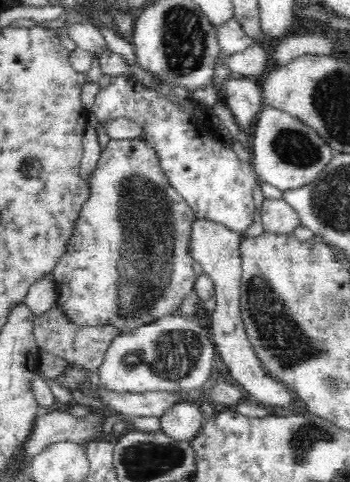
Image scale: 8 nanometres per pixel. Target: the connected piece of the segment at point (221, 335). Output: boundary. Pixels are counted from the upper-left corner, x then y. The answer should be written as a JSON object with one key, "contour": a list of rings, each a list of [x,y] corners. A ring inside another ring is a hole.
{"contour":[[[196,219],[191,226],[190,253],[193,260],[200,264],[203,272],[209,275],[214,282],[214,296],[216,306],[212,311],[211,318],[211,340],[215,354],[218,355],[225,366],[229,369],[231,376],[243,386],[249,394],[252,402],[258,403],[266,408],[276,406],[278,409],[291,408],[293,396],[289,390],[278,379],[271,378],[264,373],[258,358],[253,352],[251,343],[248,341],[241,316],[240,290],[242,289],[242,258],[240,257],[240,245],[243,236],[226,228],[226,226],[207,219]]]}

